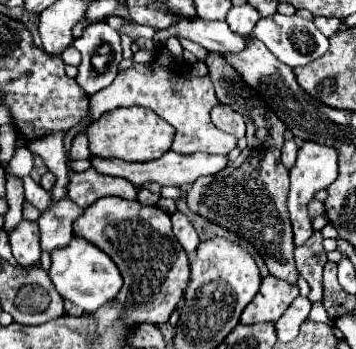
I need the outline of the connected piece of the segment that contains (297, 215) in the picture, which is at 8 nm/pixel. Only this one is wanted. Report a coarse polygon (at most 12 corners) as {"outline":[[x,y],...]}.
{"outline":[[304,142],[290,170],[294,246],[312,234],[306,204],[338,178],[338,150]]}

